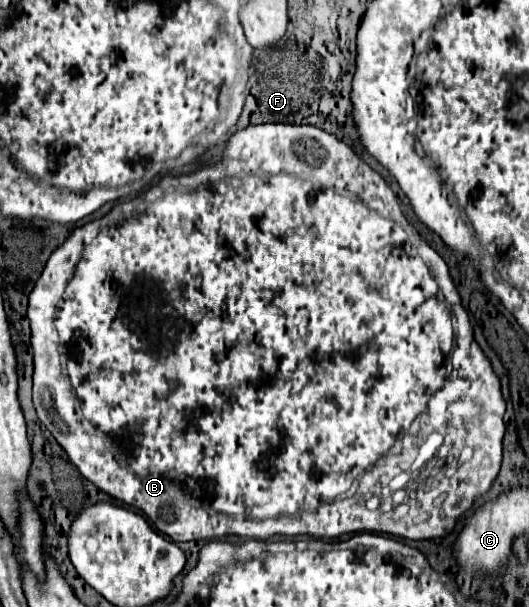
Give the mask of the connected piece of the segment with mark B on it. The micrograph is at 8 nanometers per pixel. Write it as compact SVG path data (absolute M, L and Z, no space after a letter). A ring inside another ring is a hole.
M260 124L260 126L248 126L244 130L238 130L236 134L232 134L228 138L220 162L210 164L210 166L202 166L202 168L198 168L198 170L194 170L190 174L178 174L178 176L166 174L156 186L152 186L148 192L144 192L144 196L136 196L136 198L132 198L128 202L120 202L104 218L98 218L94 222L88 222L84 226L74 228L72 234L66 238L66 242L60 244L52 252L48 262L46 262L46 266L44 266L44 270L42 270L42 274L40 274L32 294L30 294L28 320L30 320L30 328L32 328L34 365L32 399L40 422L52 432L56 442L66 450L70 462L80 470L80 474L86 480L90 480L96 488L100 488L102 492L106 492L114 500L142 510L148 516L148 520L162 534L170 536L174 542L222 540L226 536L238 536L242 540L252 540L252 538L254 540L268 540L272 536L295 537L302 536L302 534L321 539L335 539L342 536L342 534L352 534L352 532L378 532L378 534L382 532L382 534L398 536L398 538L410 538L410 540L414 541L424 540L424 538L438 538L438 536L446 536L448 532L454 530L458 518L462 518L462 514L474 504L474 500L478 496L488 492L488 488L492 486L492 482L494 482L494 478L498 476L498 470L500 470L502 438L504 438L506 430L505 422L502 420L506 412L506 400L502 396L500 380L494 374L490 360L486 358L486 354L482 352L478 342L474 340L474 330L472 330L472 324L470 324L469 314L462 306L462 300L458 290L456 290L456 286L454 286L454 282L452 282L448 265L407 220L400 206L398 206L396 194L386 184L386 180L378 172L374 172L366 162L362 162L352 152L350 146L340 142L334 134L328 134L328 132L324 132L324 130L316 128L316 126ZM454 340L456 340L456 346L458 346L458 354L450 354L452 348L454 348ZM58 346L64 346L66 348L66 356L72 358L74 362L78 362L78 374L74 374L74 376L62 376L60 374L60 352L58 352ZM466 398L474 400L474 404L466 402ZM446 434L450 434L450 438L454 440L452 444L454 444L456 450L456 444L463 444L463 449L458 454L454 454L452 444L444 442ZM442 445L451 446L447 457L435 457ZM462 451L466 451L468 456L461 460ZM431 459L444 459L444 465L441 467L443 468L442 472L439 472L439 475L432 477L432 479L428 478L422 486L419 486L416 490L417 498L414 498L413 501L404 502L396 507L392 505L391 497L393 493L406 488L408 481L411 479L411 474L409 475L408 473L414 473L414 464L426 463Z

